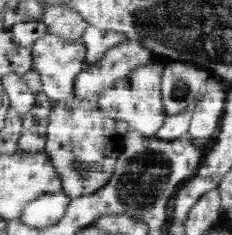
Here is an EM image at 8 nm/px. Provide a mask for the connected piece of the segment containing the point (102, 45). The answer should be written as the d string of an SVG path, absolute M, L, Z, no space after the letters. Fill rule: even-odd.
M88 23L83 32L81 42L86 47L86 63L94 63L99 60L108 50L126 42L127 34L117 30L102 30Z

